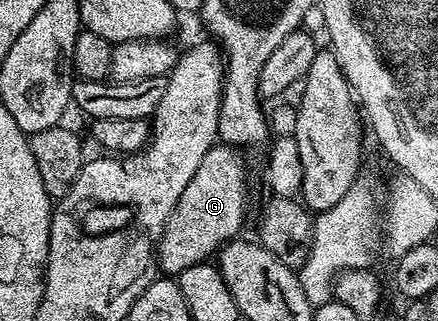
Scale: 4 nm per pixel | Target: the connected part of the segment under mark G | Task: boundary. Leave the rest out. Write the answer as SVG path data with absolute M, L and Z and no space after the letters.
M217 143L211 147L209 153L201 159L192 180L185 187L185 192L178 199L178 205L167 218L163 226L162 236L157 244L157 261L162 272L171 277L177 277L185 269L195 264L206 262L214 256L220 247L236 238L247 213L247 199L249 197L249 179L244 155L238 148L224 143Z

